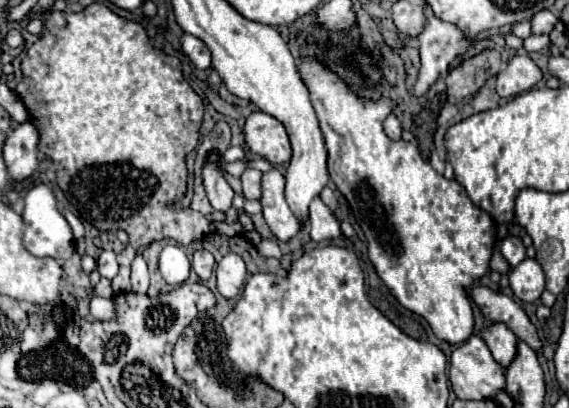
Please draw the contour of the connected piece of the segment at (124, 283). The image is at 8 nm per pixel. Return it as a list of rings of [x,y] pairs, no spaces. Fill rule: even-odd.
[[[118,259],[120,273],[112,279],[112,289],[116,295],[130,291],[130,263],[132,259]]]

